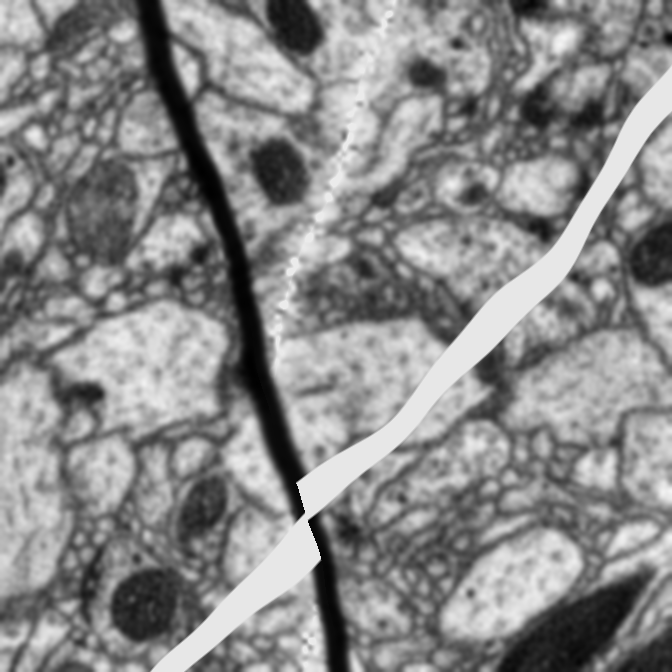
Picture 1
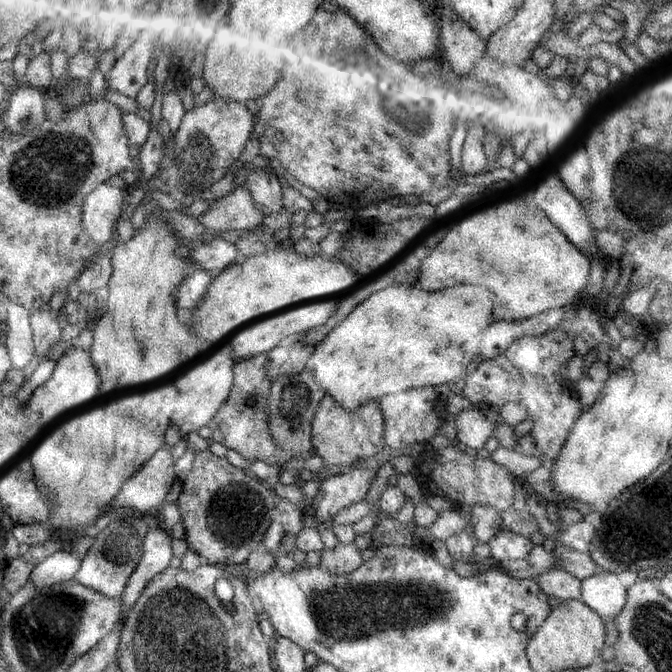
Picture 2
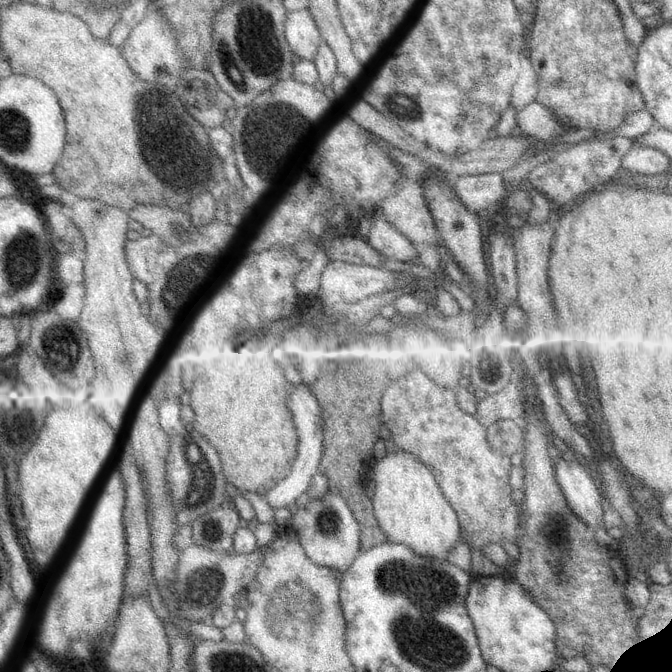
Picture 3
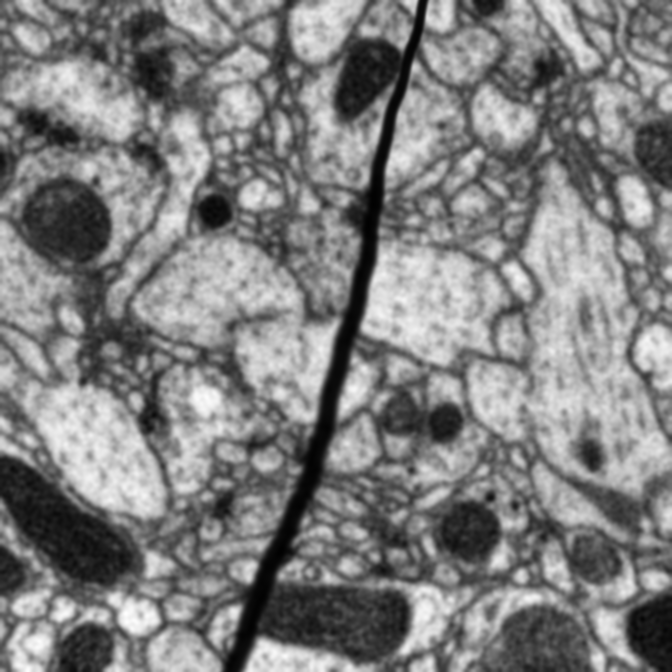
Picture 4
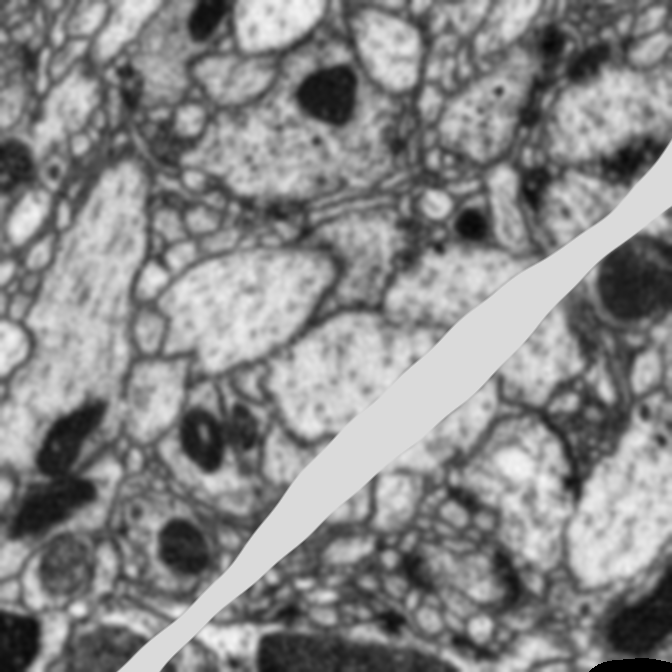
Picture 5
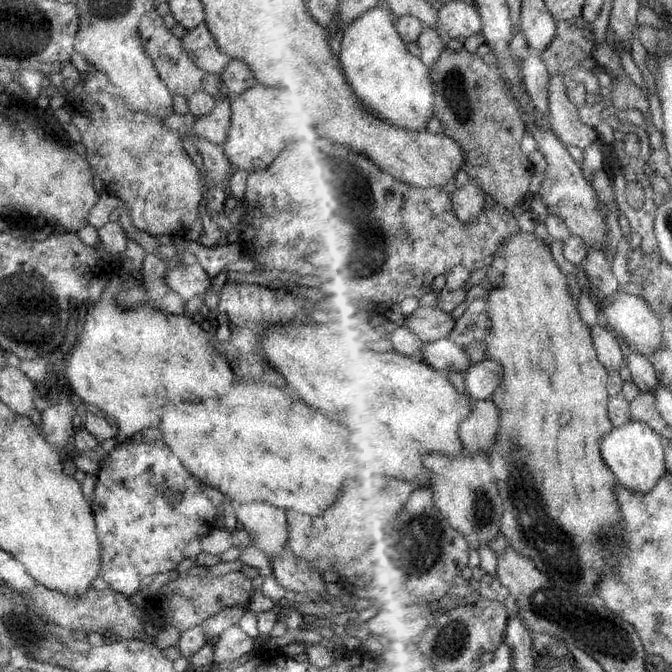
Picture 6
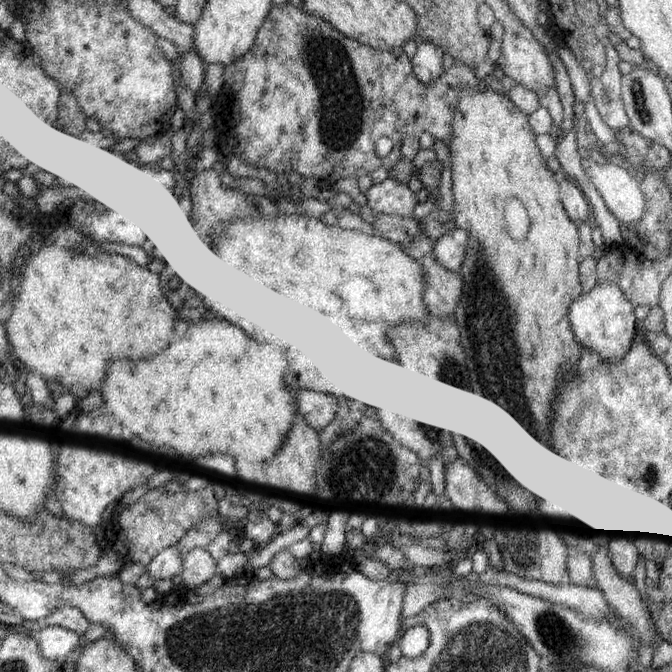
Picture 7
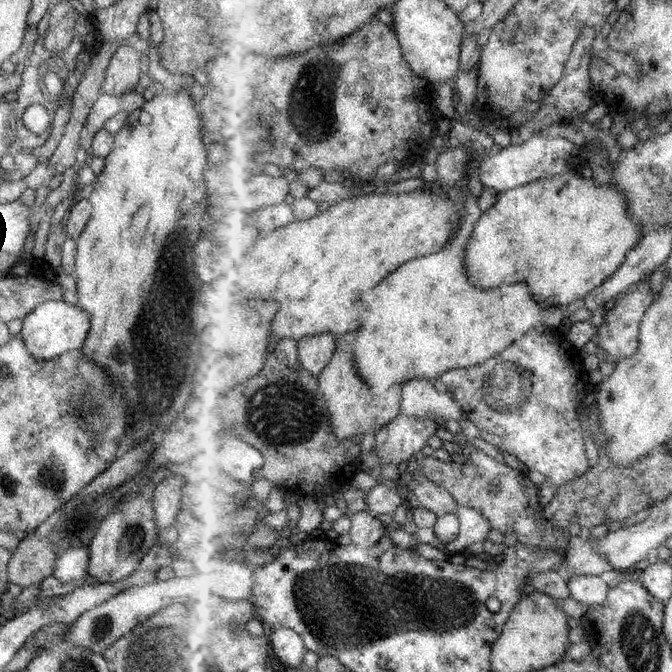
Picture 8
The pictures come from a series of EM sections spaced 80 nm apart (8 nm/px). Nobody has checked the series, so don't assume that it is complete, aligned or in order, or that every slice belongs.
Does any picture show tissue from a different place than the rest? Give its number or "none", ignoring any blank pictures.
3

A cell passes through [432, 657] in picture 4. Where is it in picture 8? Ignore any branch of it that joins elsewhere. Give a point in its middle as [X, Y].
[288, 647]

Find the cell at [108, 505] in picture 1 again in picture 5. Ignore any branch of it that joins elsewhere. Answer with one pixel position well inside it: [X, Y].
[156, 387]

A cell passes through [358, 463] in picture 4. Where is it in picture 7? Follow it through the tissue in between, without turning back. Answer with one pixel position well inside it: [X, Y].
[288, 480]

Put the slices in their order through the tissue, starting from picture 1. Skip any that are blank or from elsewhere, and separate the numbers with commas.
1, 2, 4, 5, 6, 7, 8

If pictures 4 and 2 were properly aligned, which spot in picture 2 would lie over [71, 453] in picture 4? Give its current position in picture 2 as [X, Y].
[659, 424]

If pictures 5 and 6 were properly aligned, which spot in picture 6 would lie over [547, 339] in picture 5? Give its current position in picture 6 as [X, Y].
[122, 370]

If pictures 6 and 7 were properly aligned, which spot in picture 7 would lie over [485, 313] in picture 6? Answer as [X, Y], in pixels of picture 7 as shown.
[455, 185]

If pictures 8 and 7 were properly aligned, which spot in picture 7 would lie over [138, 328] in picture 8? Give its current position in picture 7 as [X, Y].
[515, 317]

